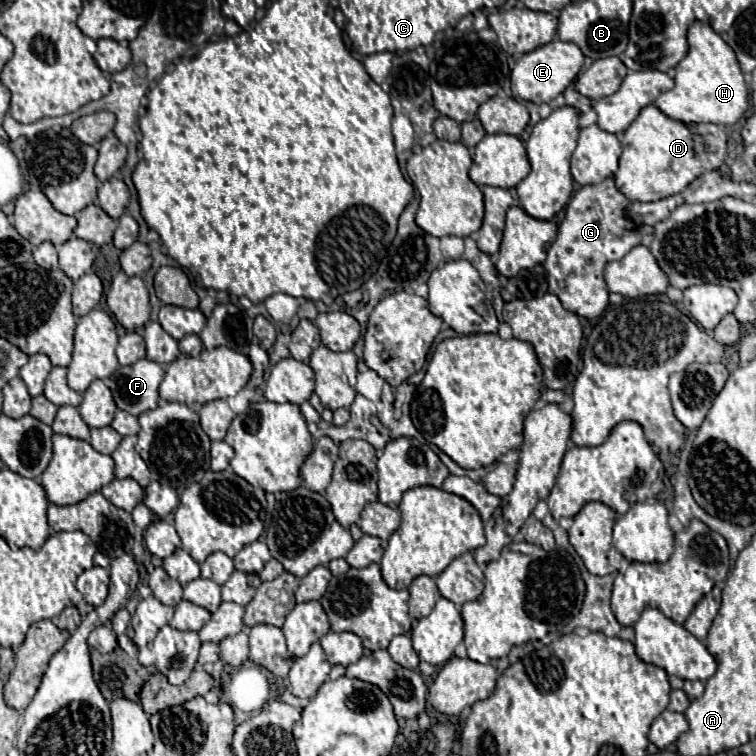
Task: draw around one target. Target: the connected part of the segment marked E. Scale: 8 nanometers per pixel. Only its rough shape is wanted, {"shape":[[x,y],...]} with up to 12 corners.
{"shape":[[554,38],[524,54],[512,92],[542,104],[578,76],[584,54]]}

